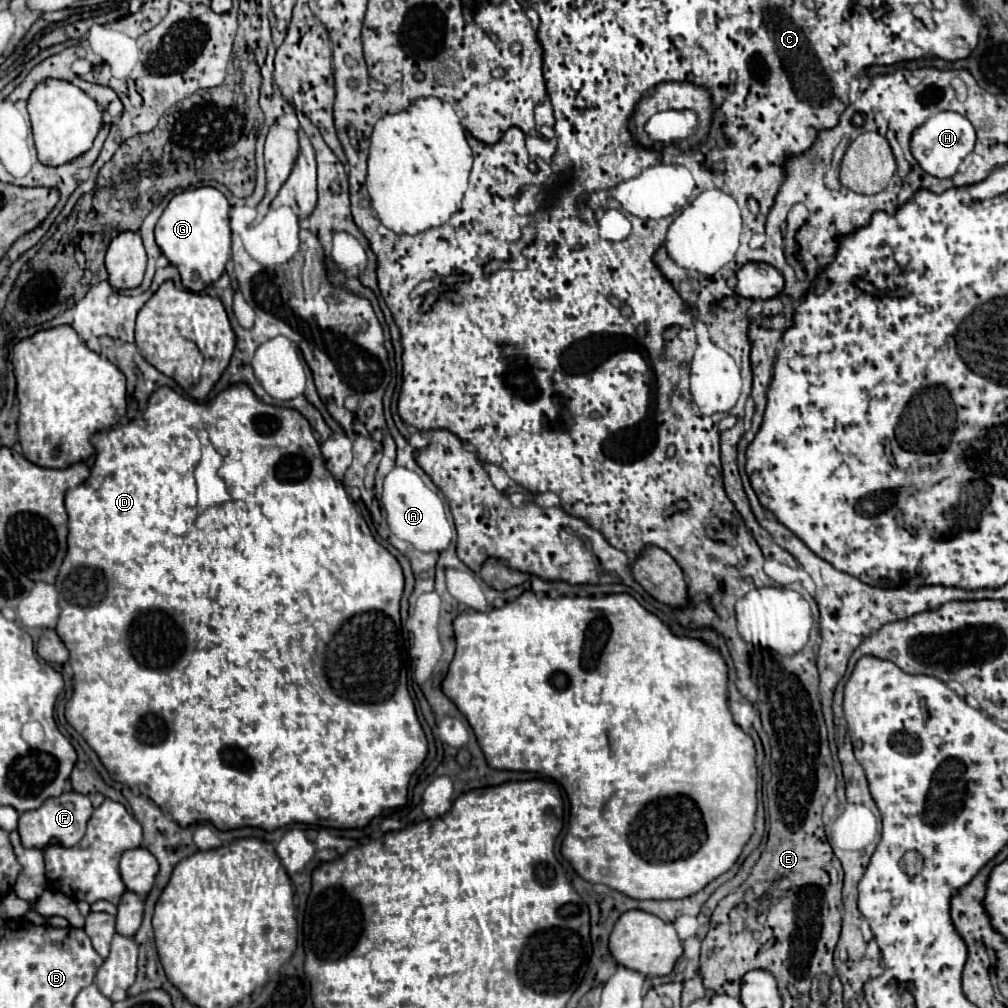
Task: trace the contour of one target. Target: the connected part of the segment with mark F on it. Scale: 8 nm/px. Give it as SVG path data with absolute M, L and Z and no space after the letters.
M70 791L70 793L62 793L60 797L50 797L38 809L32 809L32 811L26 811L20 815L18 833L20 833L22 845L28 849L34 847L34 849L44 851L50 845L50 841L56 839L62 847L72 847L84 837L86 823L90 819L92 811L94 811L94 807L92 807L90 799L82 793Z

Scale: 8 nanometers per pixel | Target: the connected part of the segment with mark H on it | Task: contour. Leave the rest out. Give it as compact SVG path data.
M940 111L912 131L910 151L918 161L918 165L928 175L934 175L938 179L948 179L956 173L962 159L974 149L974 143L976 143L976 133L972 123L966 117L952 111Z

